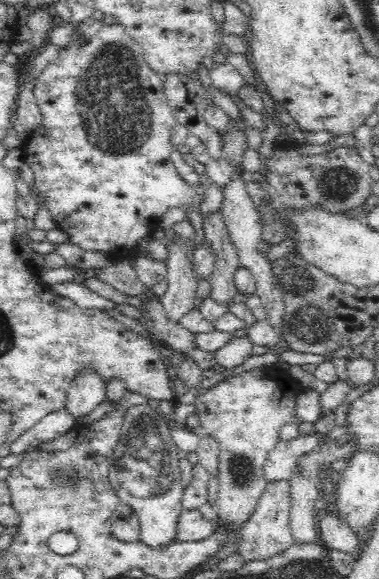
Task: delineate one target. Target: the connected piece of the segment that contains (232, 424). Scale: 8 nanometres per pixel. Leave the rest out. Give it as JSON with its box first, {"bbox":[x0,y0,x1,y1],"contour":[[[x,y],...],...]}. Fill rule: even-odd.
{"bbox":[191,367,303,529],"contour":[[[263,367],[256,369],[243,369],[243,373],[236,376],[228,376],[218,384],[200,392],[194,399],[194,411],[199,424],[191,428],[191,431],[201,438],[213,438],[217,440],[219,448],[219,485],[218,501],[214,505],[216,510],[216,524],[235,529],[253,514],[260,495],[266,486],[264,465],[269,452],[279,443],[279,432],[286,424],[294,423],[299,427],[303,421],[296,416],[295,395],[300,393],[301,386],[287,375],[287,371],[281,371],[279,367]]]}

